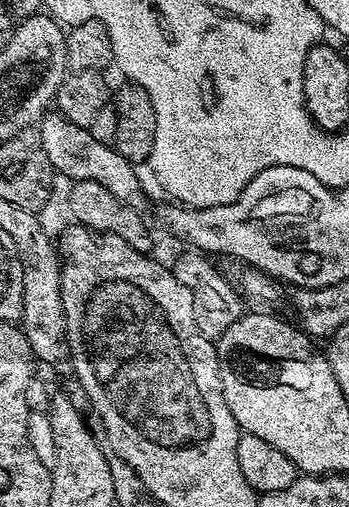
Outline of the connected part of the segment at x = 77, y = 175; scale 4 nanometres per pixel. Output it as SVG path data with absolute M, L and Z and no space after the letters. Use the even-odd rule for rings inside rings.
M47 112L38 123L41 145L48 157L51 168L57 174L64 174L72 181L92 180L108 189L112 197L116 197L124 205L142 209L146 203L146 195L142 192L142 183L138 180L135 164L132 164L114 150L113 146L102 143L92 137L89 128L76 126L59 112Z

